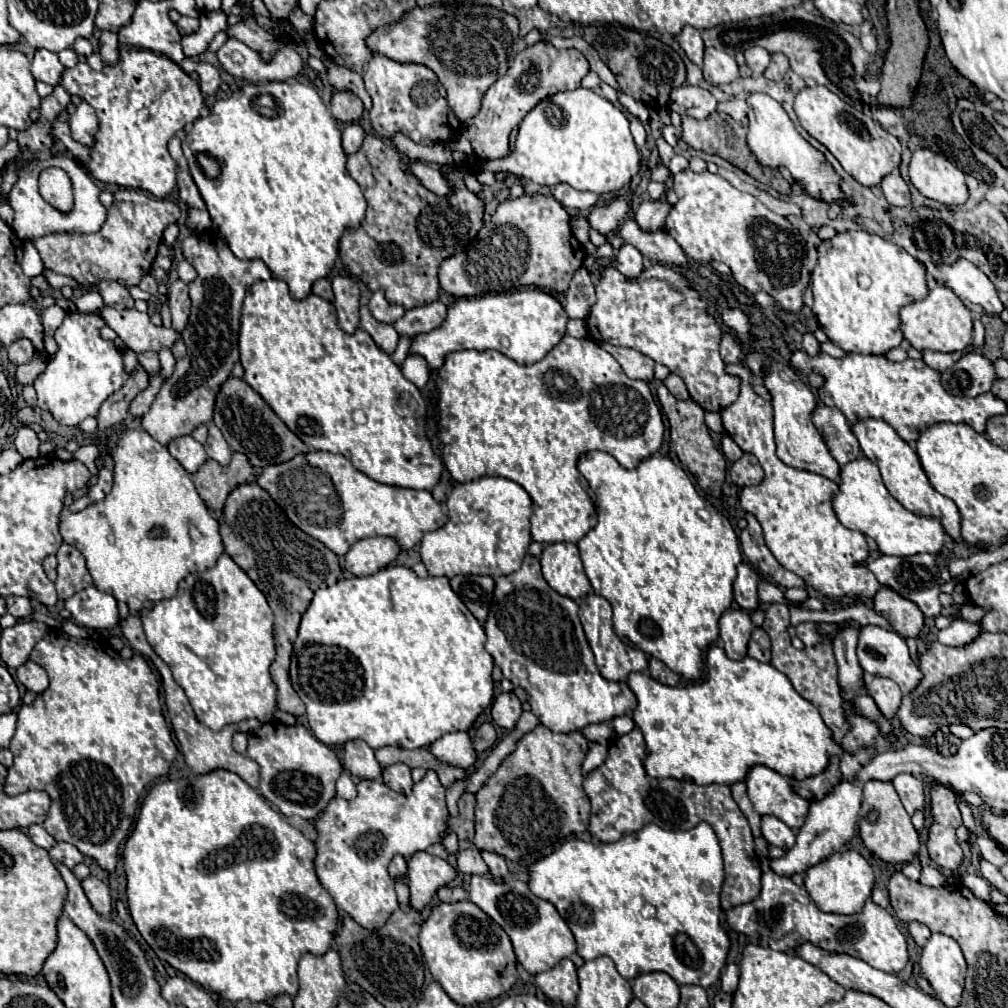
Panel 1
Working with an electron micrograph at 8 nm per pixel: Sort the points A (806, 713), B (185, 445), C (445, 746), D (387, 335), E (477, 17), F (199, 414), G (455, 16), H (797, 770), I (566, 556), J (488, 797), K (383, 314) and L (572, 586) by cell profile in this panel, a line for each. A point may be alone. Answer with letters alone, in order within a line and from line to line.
A H
B
C
D
E G
F
I L
J
K

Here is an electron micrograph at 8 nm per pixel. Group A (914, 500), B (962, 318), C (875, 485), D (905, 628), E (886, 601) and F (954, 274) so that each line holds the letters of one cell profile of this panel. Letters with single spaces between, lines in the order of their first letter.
A
B
C
D E
F

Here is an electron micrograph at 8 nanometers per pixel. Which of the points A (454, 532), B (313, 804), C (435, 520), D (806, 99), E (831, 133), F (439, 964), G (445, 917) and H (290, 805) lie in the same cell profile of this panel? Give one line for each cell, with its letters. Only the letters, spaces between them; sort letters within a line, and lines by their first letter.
A
B H
C
D E
F G

